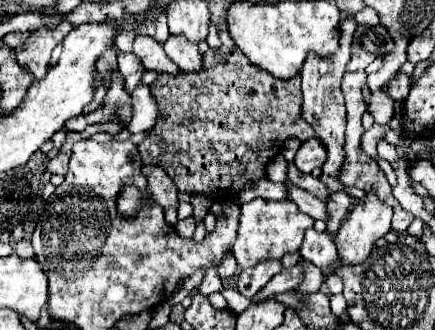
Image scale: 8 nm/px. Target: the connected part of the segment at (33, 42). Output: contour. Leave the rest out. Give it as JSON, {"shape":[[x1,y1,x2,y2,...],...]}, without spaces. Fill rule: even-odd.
{"shape":[[61,20,57,26,49,28,43,26,27,38,27,42,17,48,17,62,21,64,23,70,33,74,35,80,41,80,47,74,47,64,51,58,53,48,63,42,63,38,73,30,69,20]]}

